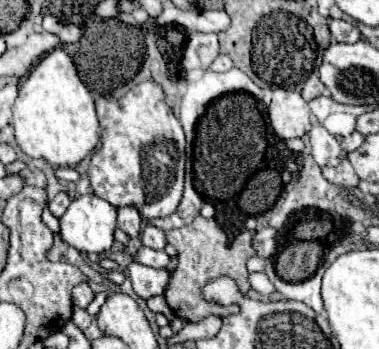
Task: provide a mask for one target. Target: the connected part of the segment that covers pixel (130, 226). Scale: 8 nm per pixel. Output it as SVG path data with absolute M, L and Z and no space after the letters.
M118 207L118 227L128 235L136 237L142 227L142 217L134 207Z

